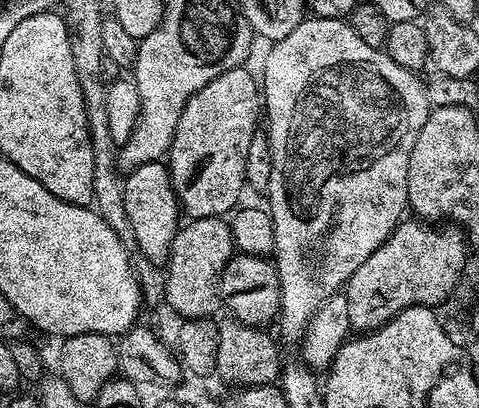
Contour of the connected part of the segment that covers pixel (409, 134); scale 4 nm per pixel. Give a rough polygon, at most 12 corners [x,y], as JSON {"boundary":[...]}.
{"boundary":[[345,19],[265,59],[280,322],[406,214],[431,104]]}

